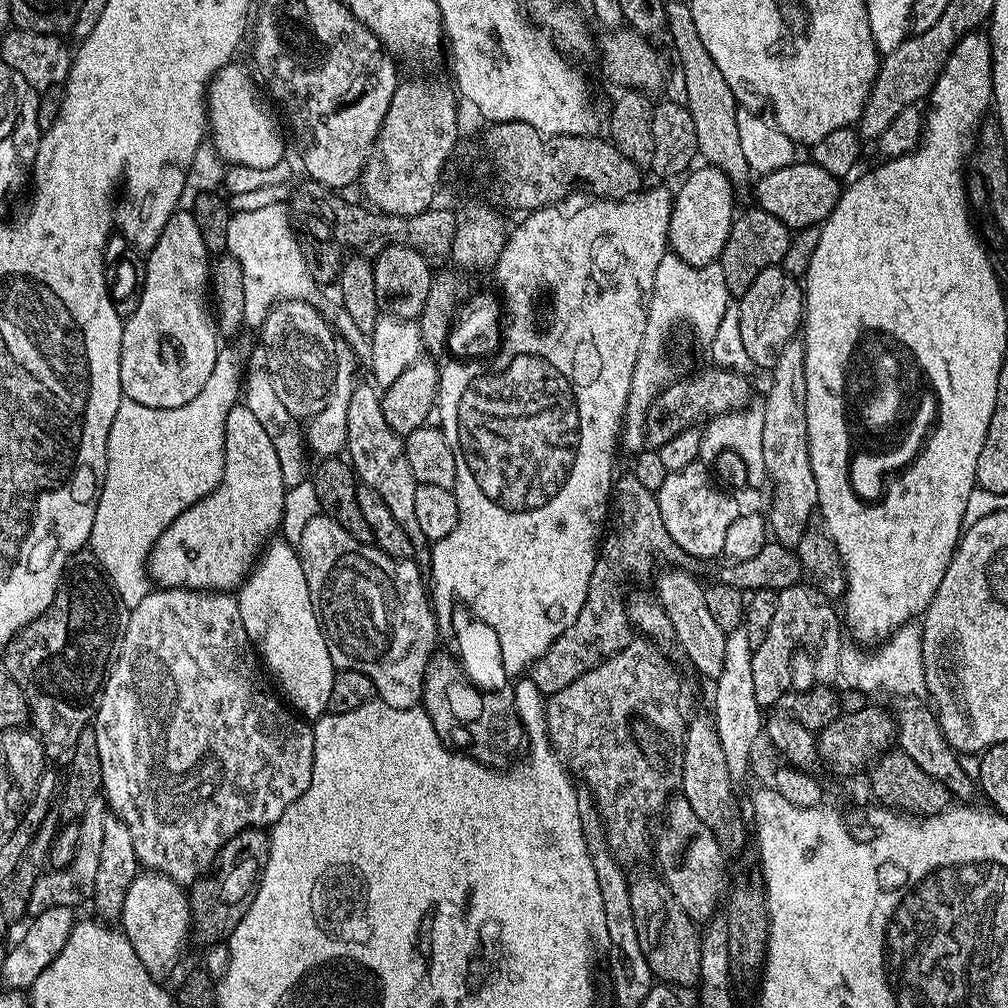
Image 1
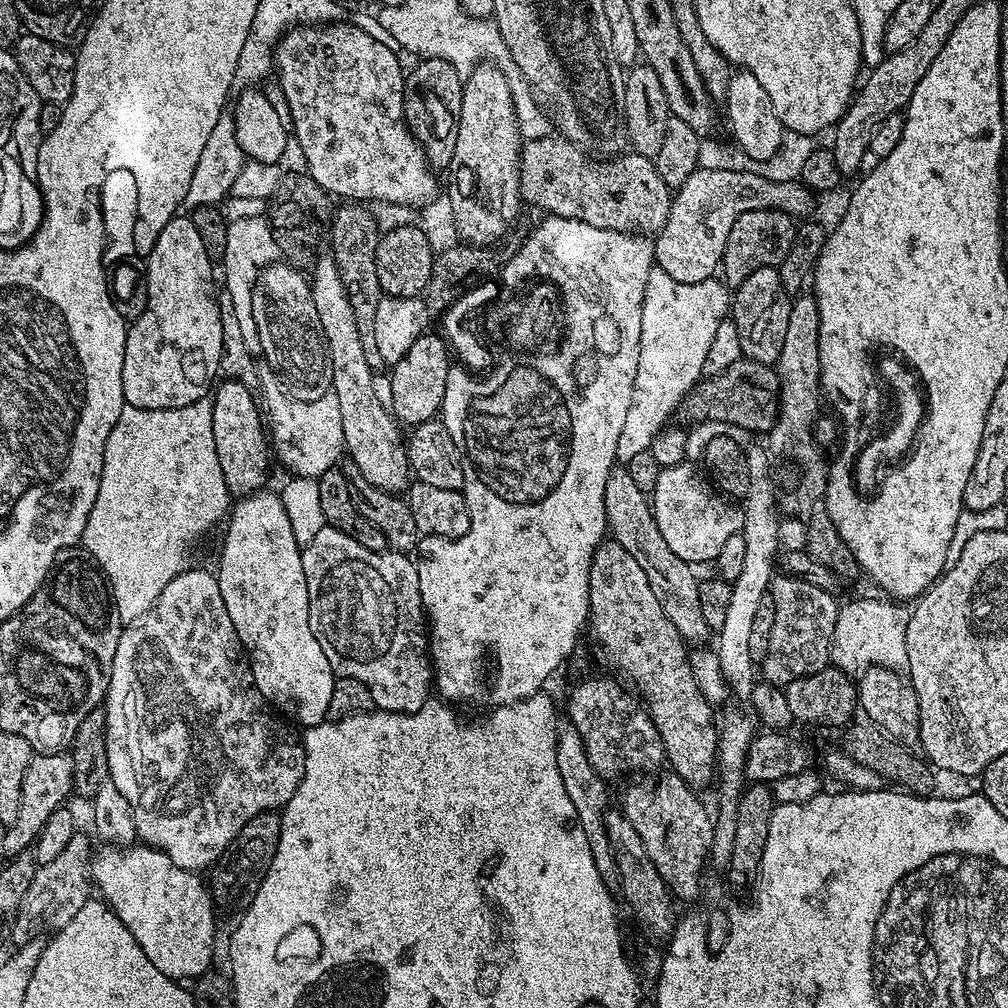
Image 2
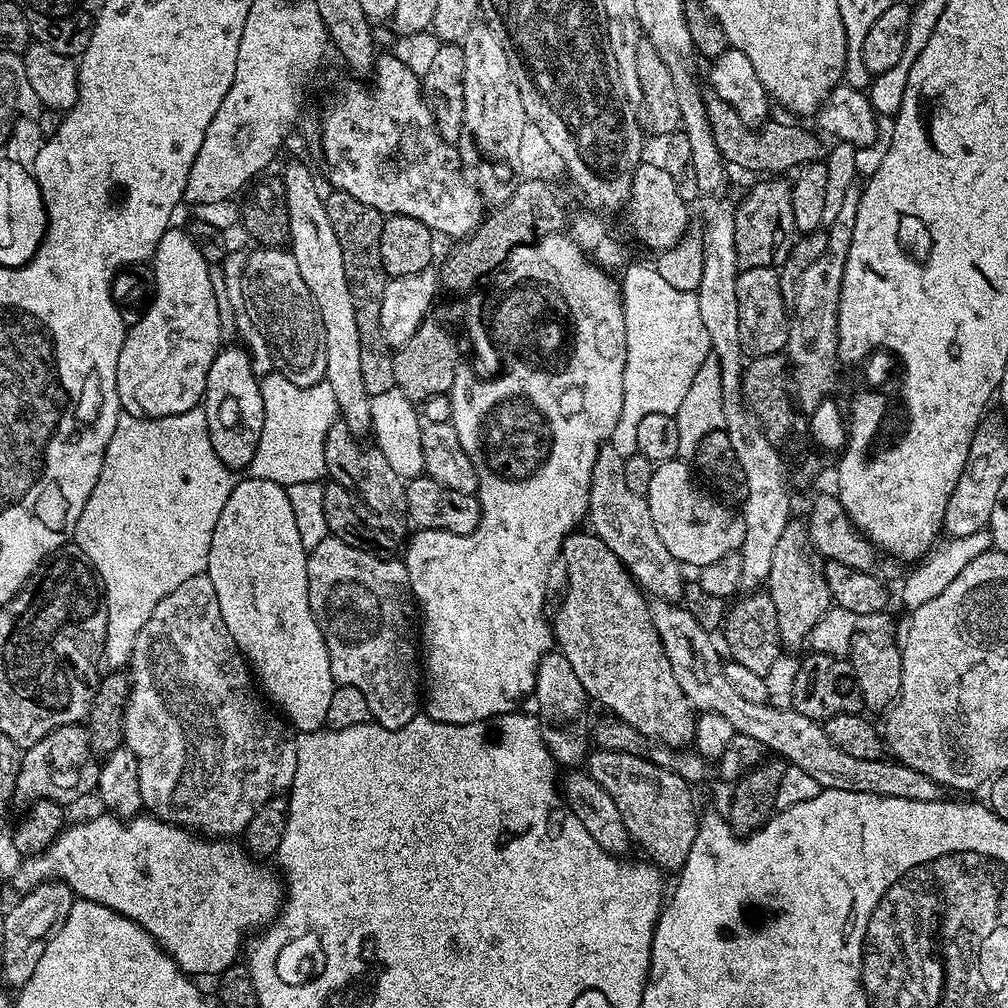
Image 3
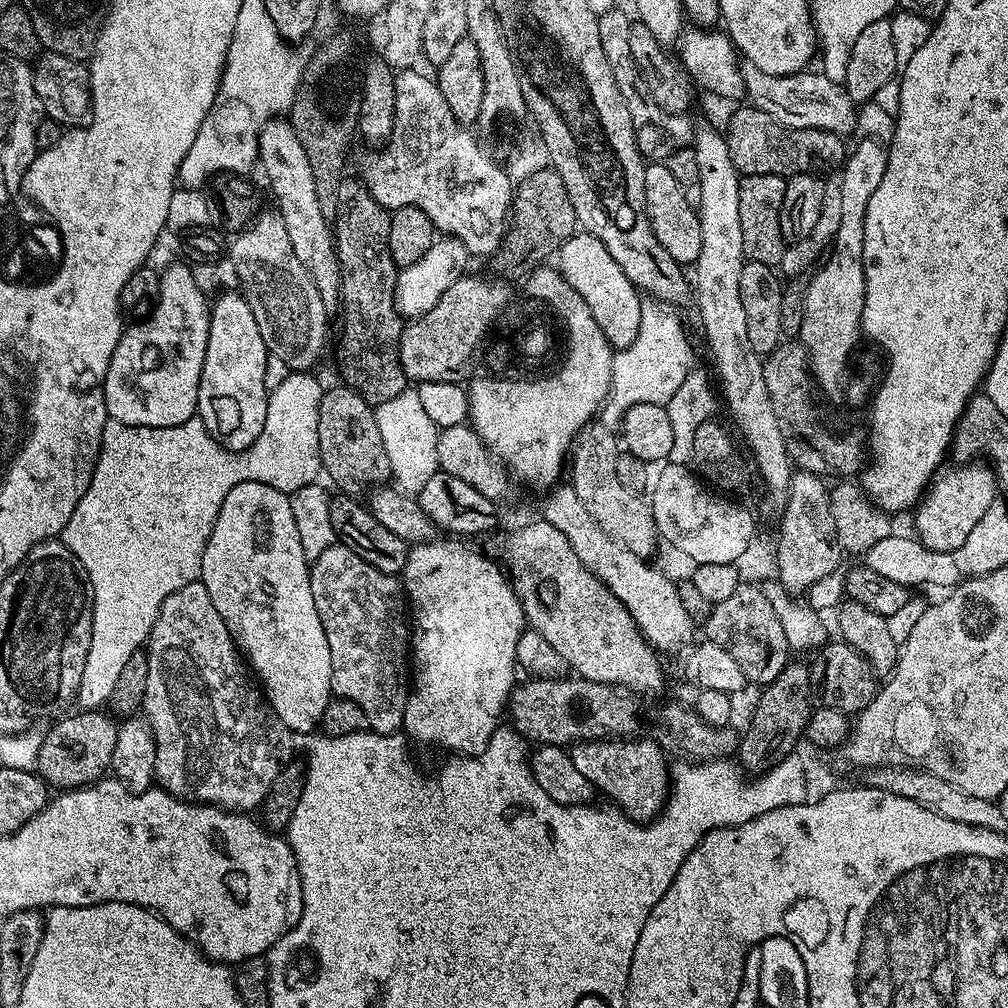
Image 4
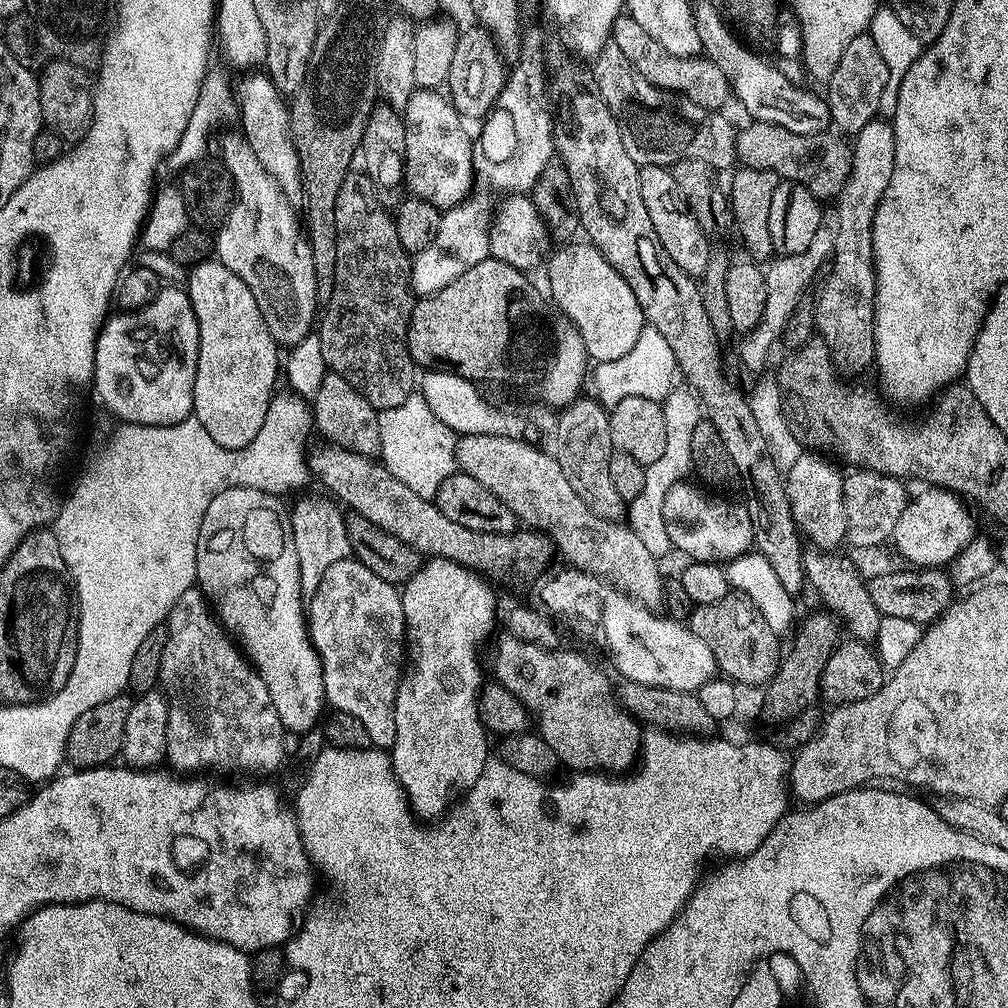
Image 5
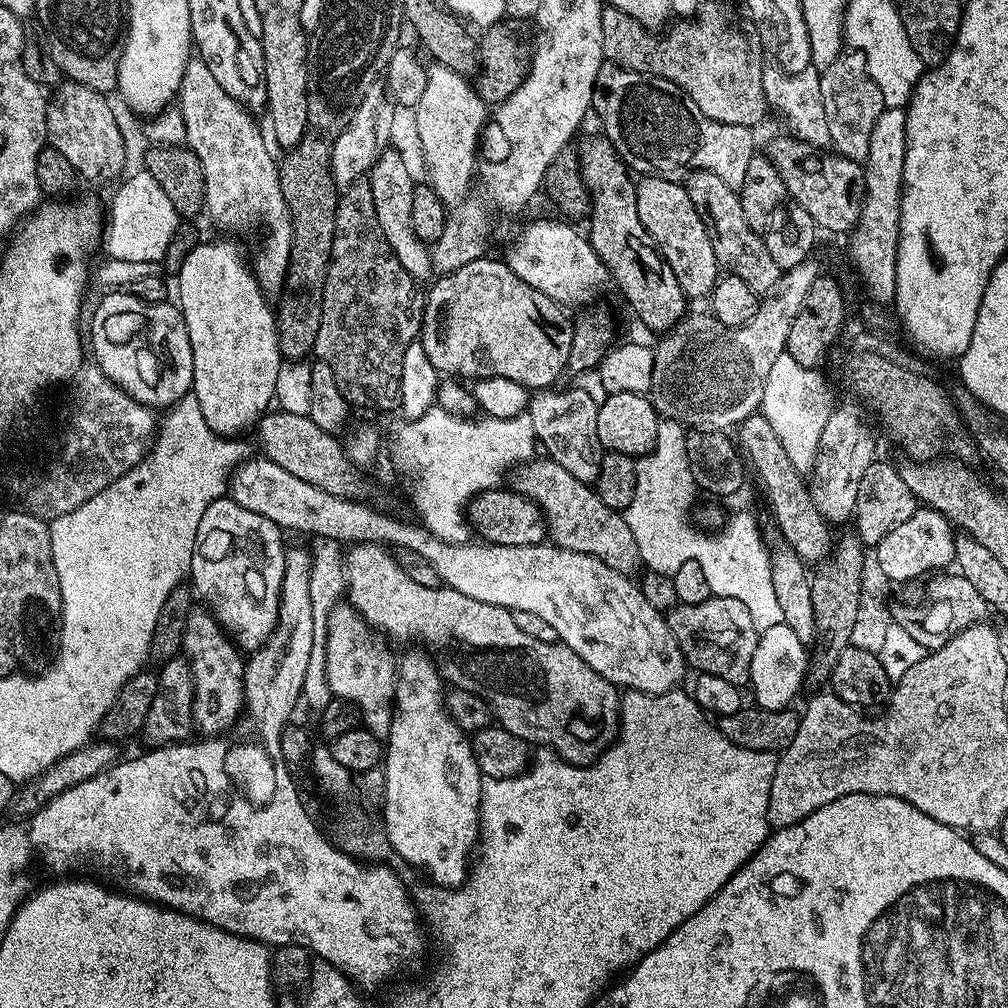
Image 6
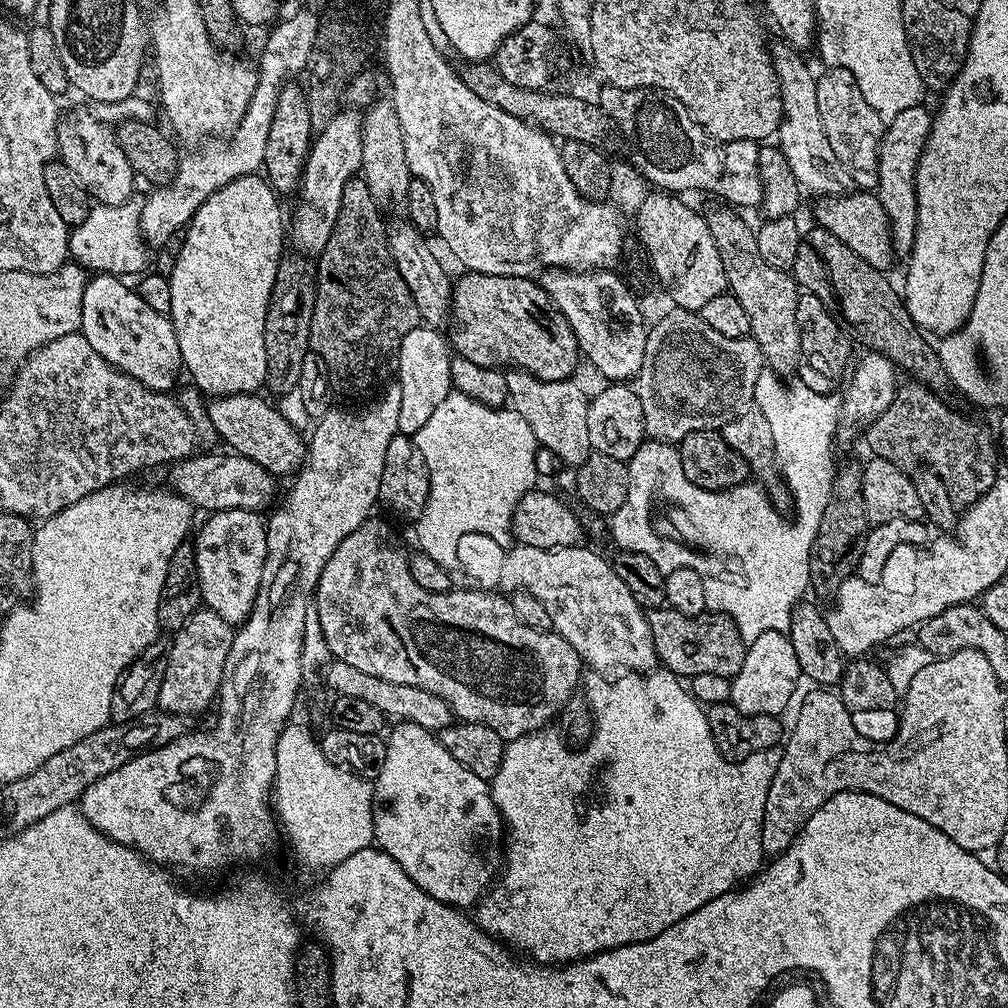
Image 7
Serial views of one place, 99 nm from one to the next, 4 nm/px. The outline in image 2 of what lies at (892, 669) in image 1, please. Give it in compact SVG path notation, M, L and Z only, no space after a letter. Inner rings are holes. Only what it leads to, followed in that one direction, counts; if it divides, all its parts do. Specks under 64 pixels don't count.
M860 598L839 607L829 661L850 677L857 677L873 667L900 668L907 663L905 634L911 609L891 599L878 598Z

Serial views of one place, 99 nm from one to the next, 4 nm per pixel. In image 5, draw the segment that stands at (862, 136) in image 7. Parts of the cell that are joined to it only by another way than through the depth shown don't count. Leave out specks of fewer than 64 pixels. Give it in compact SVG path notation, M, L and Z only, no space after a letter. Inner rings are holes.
M870 34L854 38L854 42L850 42L850 46L846 46L842 53L842 62L838 62L830 81L832 93L826 96L830 116L832 112L832 120L837 124L835 127L841 133L855 134L862 130L862 126L866 126L866 122L877 119L879 112L876 111L884 100L888 80L890 73L874 38Z

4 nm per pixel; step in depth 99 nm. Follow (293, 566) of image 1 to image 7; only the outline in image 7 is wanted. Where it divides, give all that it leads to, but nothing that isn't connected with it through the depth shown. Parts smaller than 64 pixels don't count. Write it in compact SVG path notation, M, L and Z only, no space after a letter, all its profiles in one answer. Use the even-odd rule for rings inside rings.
M250 509L222 510L211 513L208 521L194 536L198 582L203 607L218 614L224 621L239 626L252 613L260 583L264 580L264 563L268 560L266 534L268 529L263 519Z

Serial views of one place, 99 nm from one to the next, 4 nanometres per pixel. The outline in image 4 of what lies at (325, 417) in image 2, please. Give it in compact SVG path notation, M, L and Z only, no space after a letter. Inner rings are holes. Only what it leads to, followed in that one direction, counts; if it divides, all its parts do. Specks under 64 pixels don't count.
M292 372L269 391L266 426L254 443L240 452L240 464L246 466L246 476L291 494L321 475L318 410L325 391L325 385L320 385L308 372Z

